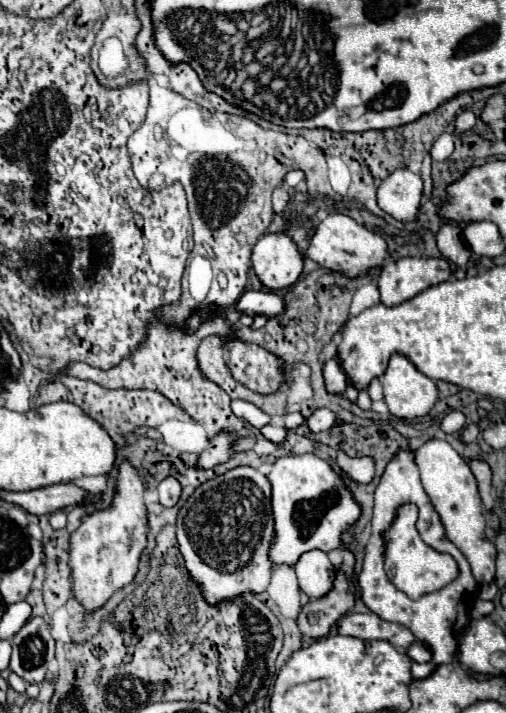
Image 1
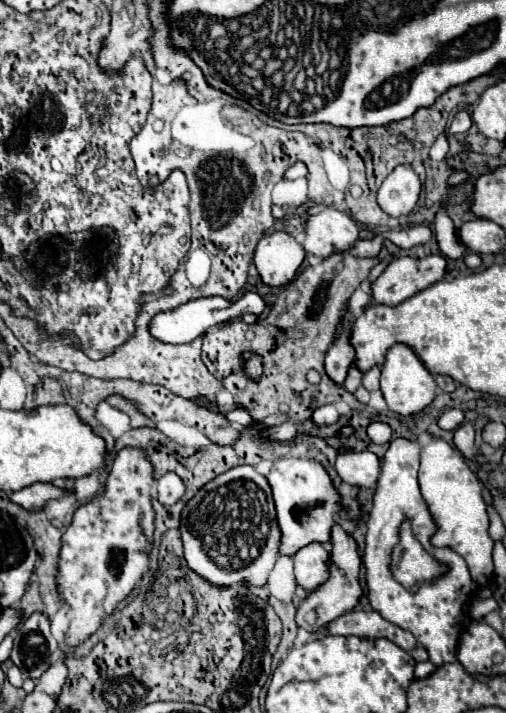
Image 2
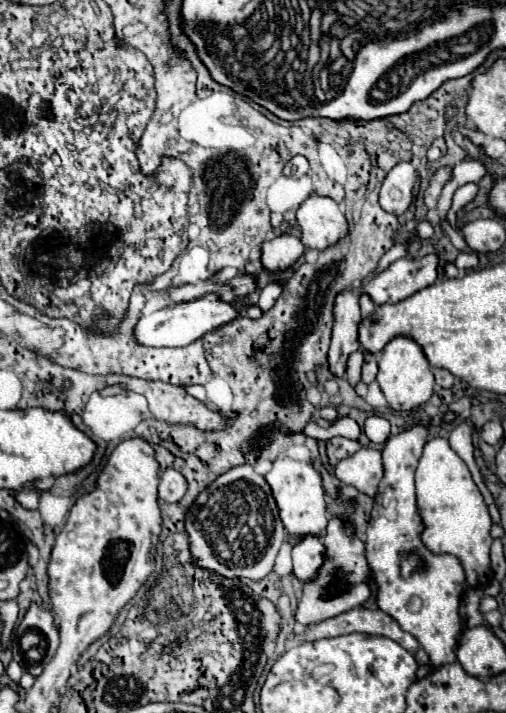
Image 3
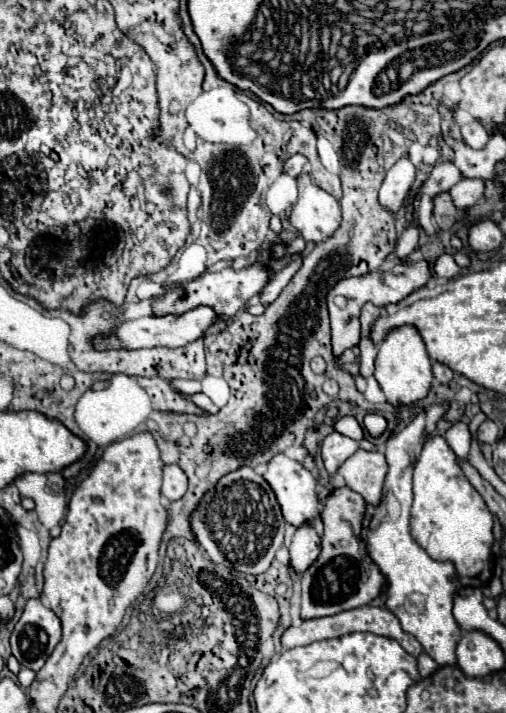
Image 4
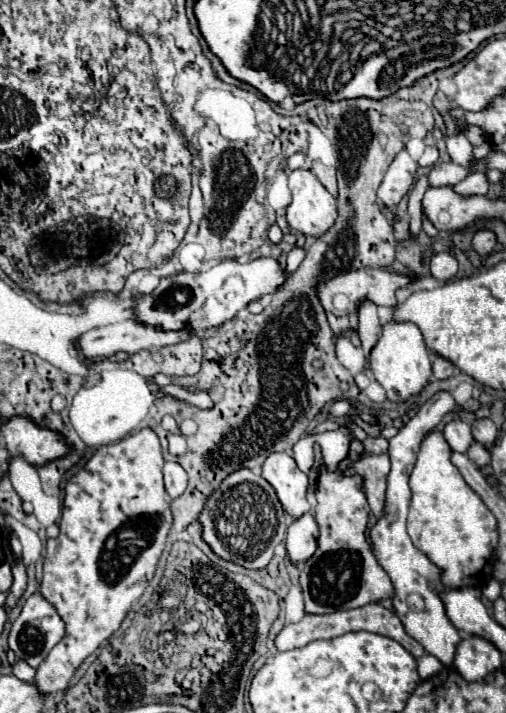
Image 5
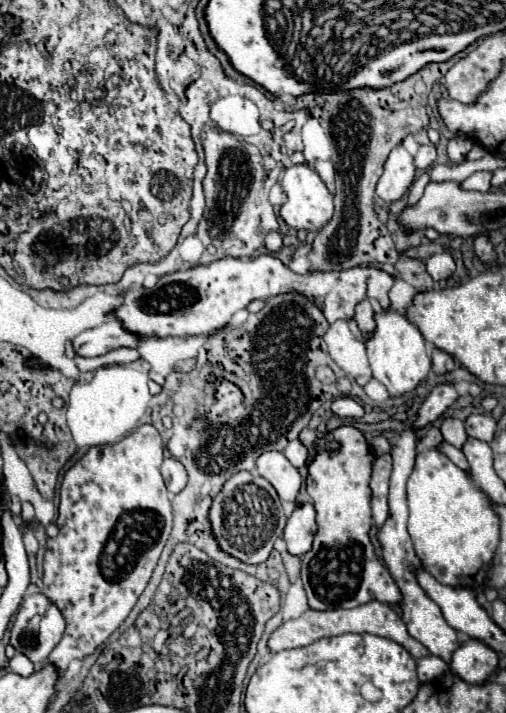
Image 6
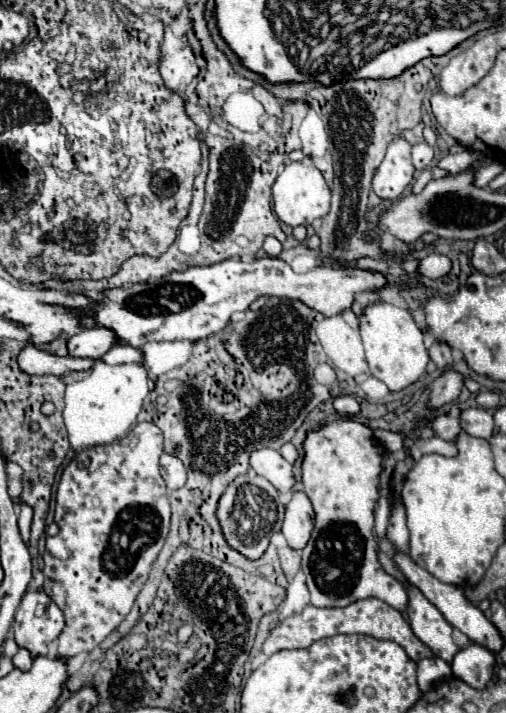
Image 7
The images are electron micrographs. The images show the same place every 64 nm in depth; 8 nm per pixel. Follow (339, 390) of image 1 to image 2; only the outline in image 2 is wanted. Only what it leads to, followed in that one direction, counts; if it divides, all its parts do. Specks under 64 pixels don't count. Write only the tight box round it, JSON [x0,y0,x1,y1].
[324,332,354,386]

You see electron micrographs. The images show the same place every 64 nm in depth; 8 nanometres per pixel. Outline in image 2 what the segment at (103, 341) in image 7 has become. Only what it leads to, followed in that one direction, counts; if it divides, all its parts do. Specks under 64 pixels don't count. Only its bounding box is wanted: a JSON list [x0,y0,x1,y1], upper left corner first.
[150,292,266,344]

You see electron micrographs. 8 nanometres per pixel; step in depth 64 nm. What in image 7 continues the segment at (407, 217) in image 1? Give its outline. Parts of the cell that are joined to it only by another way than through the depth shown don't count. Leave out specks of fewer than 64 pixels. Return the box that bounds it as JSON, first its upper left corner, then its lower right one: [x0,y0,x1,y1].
[372,138,414,200]

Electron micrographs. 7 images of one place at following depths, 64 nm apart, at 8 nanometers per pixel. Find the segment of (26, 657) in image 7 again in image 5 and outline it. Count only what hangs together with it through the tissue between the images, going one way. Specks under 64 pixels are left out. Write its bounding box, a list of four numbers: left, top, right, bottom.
[12,660,36,684]

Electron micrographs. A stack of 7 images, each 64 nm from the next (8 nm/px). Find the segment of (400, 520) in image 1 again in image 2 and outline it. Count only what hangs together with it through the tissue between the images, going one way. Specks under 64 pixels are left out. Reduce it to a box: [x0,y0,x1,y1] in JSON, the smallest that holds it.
[390,520,448,592]

